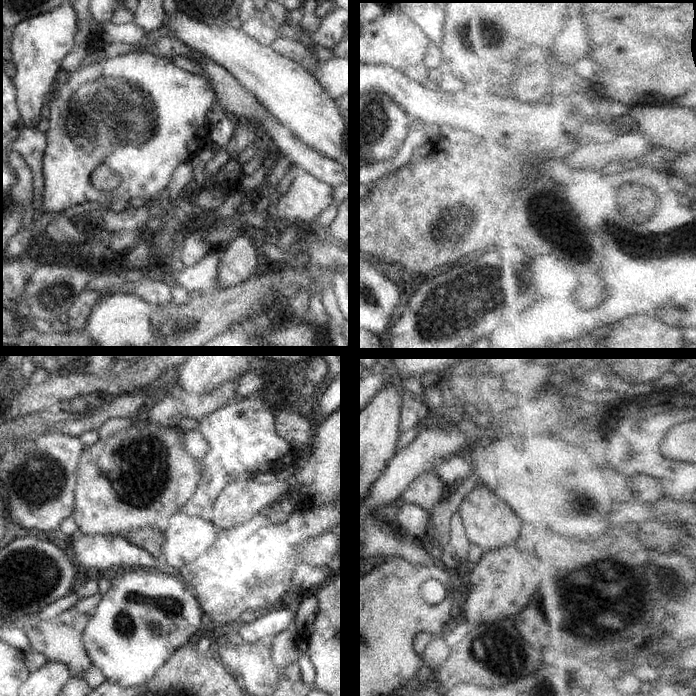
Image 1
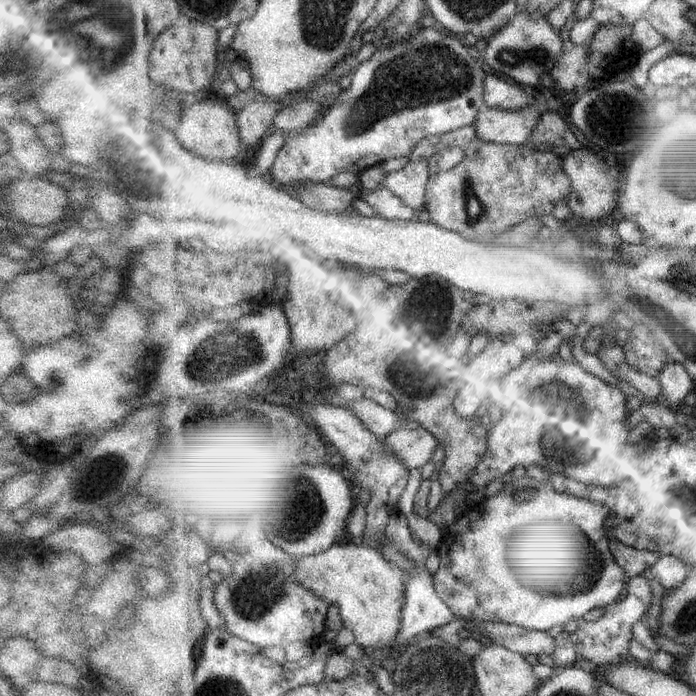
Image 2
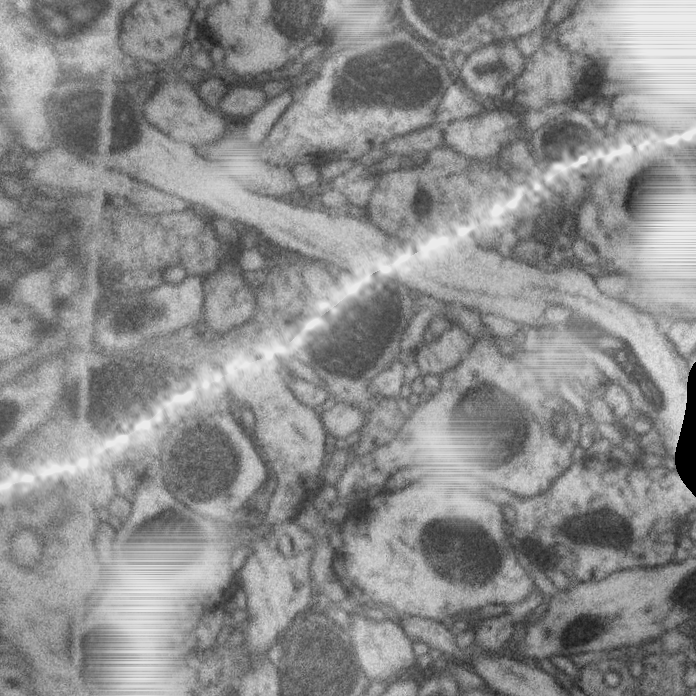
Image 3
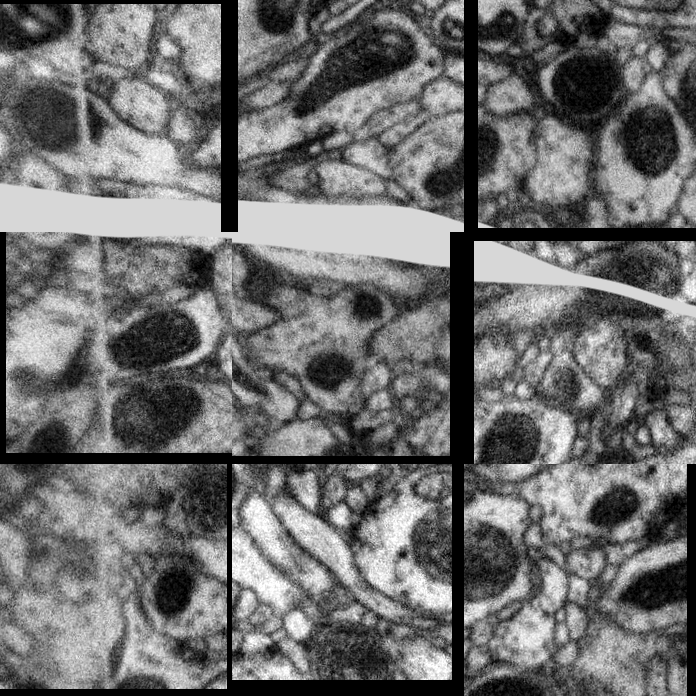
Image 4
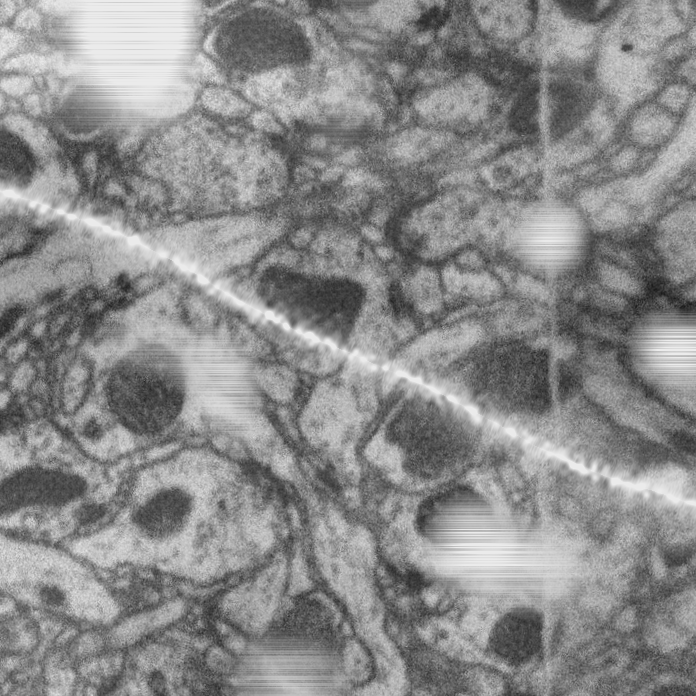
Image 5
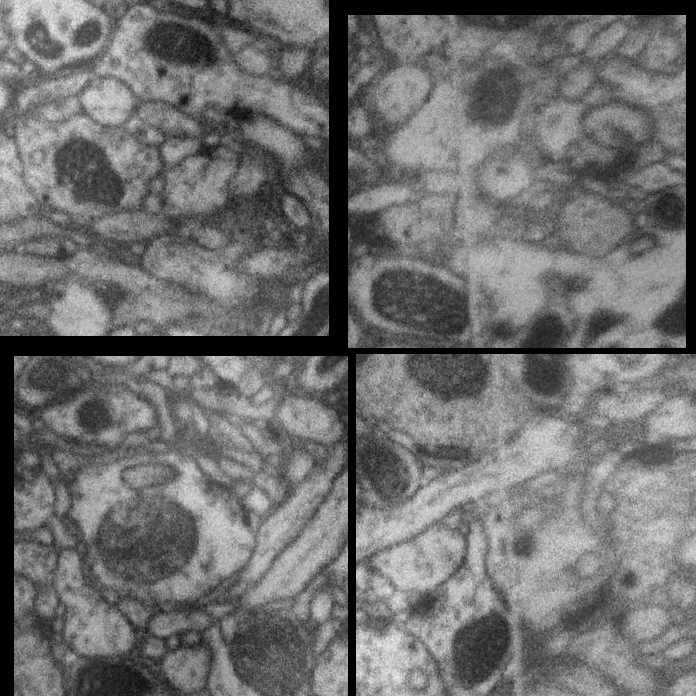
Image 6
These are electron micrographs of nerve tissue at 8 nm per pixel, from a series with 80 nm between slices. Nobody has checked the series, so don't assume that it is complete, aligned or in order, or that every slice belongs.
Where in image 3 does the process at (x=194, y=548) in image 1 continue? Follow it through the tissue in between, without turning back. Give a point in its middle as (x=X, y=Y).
(x=483, y=137)

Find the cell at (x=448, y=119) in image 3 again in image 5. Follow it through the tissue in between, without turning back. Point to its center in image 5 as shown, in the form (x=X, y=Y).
(x=200, y=70)

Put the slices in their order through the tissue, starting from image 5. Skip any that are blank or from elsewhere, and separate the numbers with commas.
5, 3, 2, 4, 6, 1

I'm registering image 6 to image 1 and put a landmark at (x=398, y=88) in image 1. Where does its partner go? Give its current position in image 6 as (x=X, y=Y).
(x=421, y=514)

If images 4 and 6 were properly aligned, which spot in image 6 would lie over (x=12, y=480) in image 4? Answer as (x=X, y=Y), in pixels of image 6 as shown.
(x=585, y=416)

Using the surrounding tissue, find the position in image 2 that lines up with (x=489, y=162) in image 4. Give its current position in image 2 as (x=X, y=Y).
(x=528, y=196)

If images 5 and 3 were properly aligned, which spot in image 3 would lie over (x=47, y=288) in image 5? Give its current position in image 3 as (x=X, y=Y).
(x=590, y=330)

